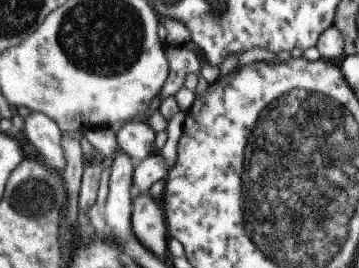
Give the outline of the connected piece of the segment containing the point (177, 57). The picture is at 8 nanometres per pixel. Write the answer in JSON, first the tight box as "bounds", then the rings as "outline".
{"bounds":[160,46,206,101],"outline":[[[194,46],[187,47],[170,47],[168,52],[168,61],[171,64],[171,75],[167,84],[160,92],[160,101],[166,100],[182,90],[185,86],[187,77],[193,73],[200,73],[206,59],[203,58],[201,52]]]}

